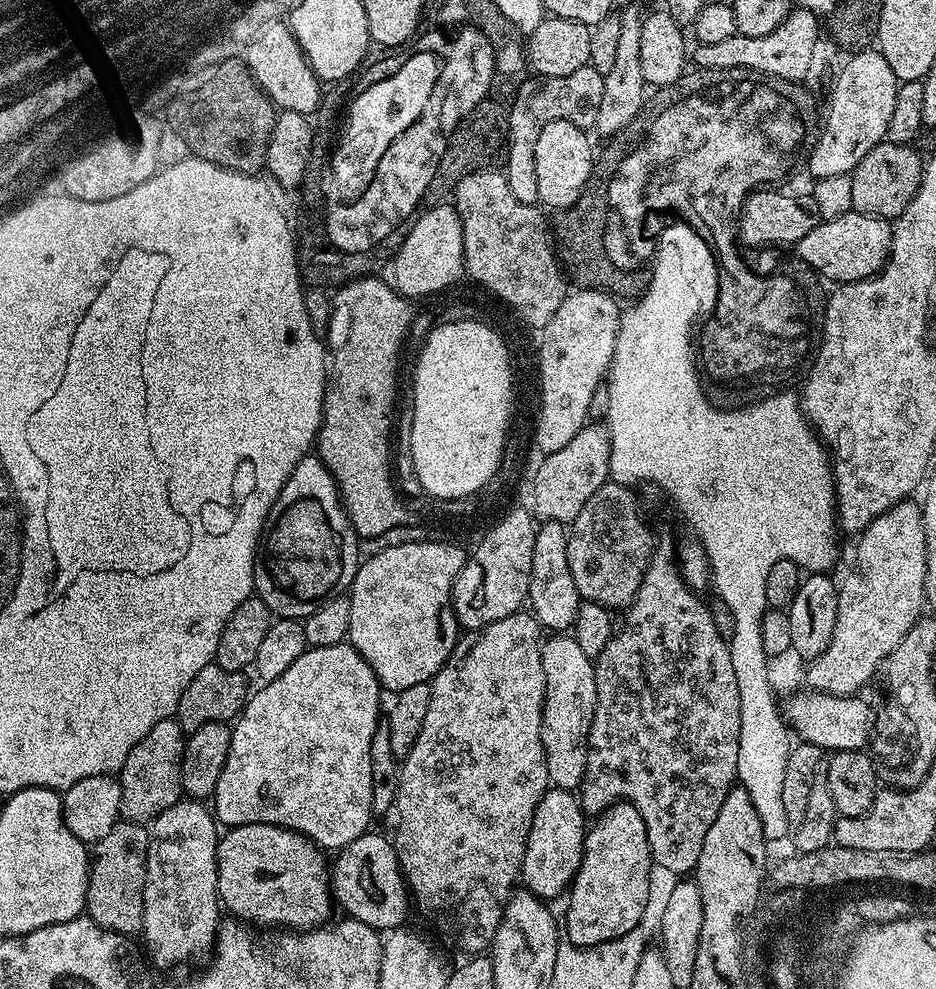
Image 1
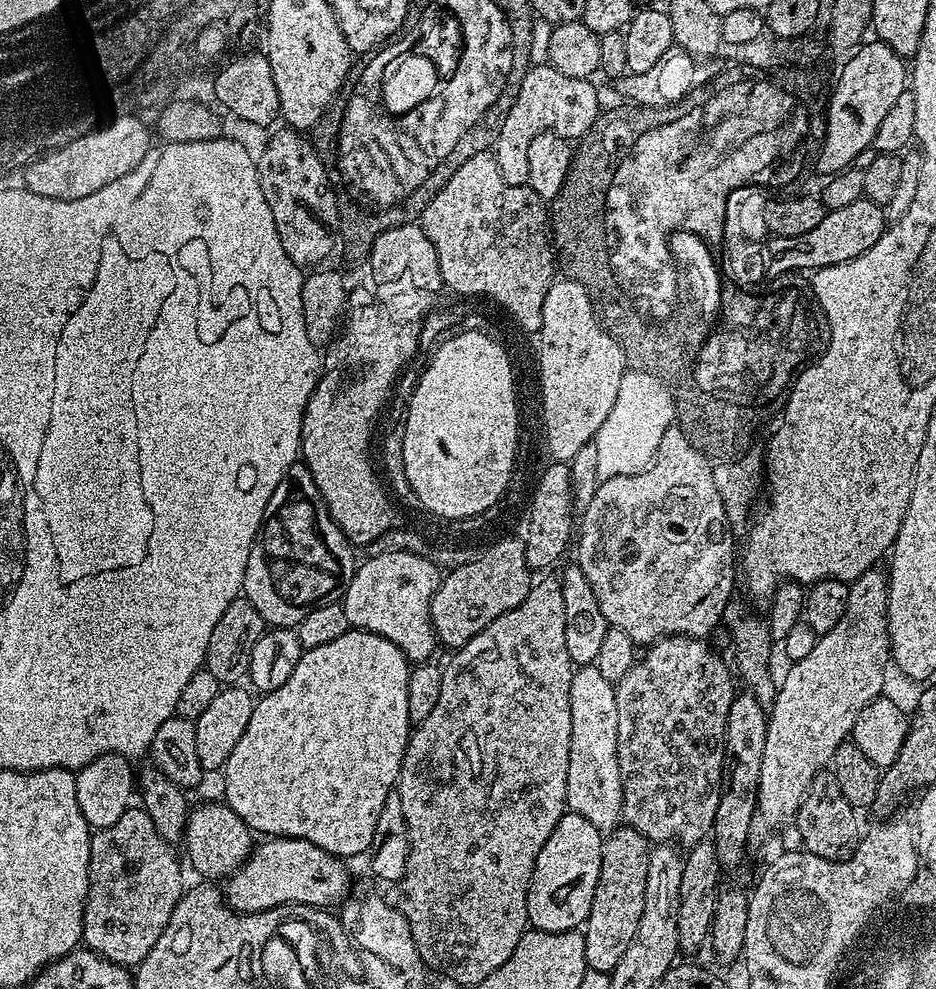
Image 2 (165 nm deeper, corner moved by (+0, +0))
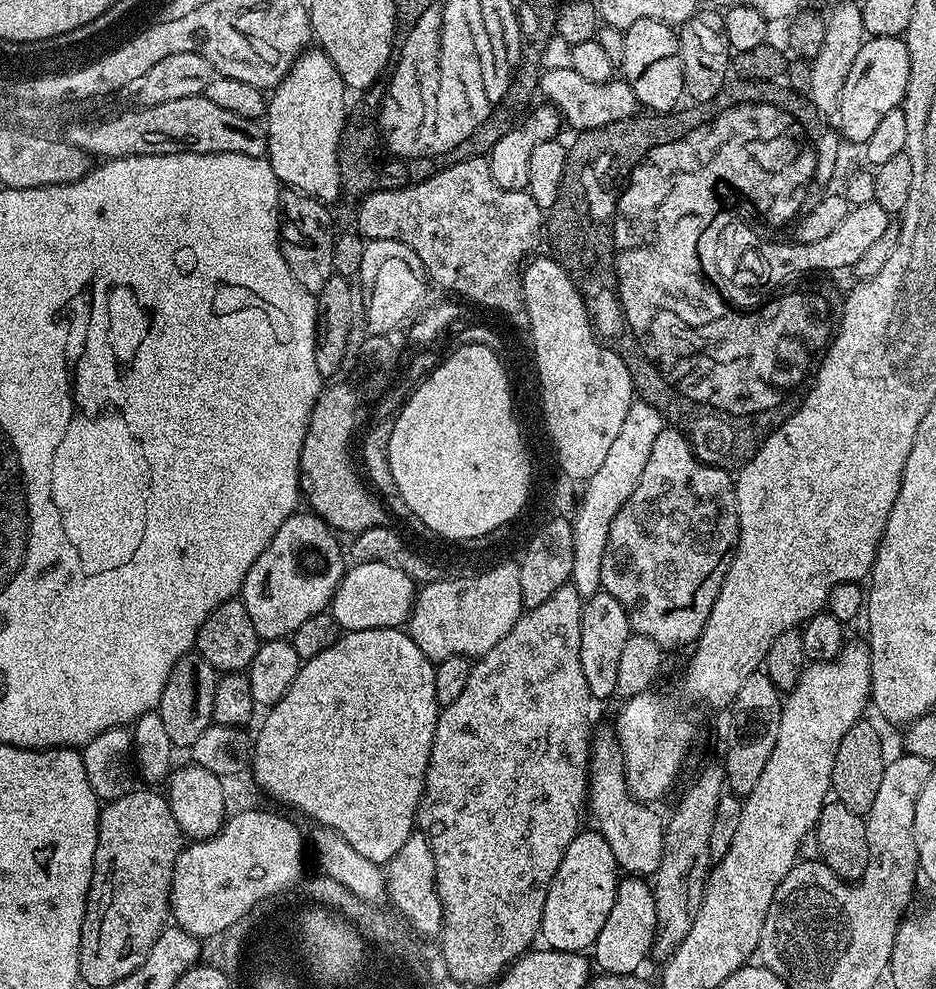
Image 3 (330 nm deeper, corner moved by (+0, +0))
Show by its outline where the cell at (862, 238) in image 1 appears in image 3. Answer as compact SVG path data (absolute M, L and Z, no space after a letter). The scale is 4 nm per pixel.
M875 202L849 207L840 225L818 242L809 244L776 242L770 249L770 254L766 254L770 270L776 271L777 274L784 274L784 271L804 272L800 274L812 274L808 272L831 274L838 267L851 267L866 254L870 246L874 246L874 242L878 242L878 238L889 235L888 220L890 220L890 214L882 210L882 206Z

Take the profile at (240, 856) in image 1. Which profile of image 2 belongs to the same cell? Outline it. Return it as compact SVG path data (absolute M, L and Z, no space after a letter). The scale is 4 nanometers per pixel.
M227 803L220 804L204 804L201 808L193 807L188 814L188 826L184 830L182 844L188 847L188 860L192 863L194 871L208 882L220 882L232 875L239 868L243 867L250 853L253 851L254 839L253 833L242 818L238 818L238 814L234 814L234 810L229 808Z

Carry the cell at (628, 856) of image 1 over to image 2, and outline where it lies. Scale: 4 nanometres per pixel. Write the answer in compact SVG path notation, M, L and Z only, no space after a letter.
M617 826L603 837L602 866L588 919L582 925L586 962L594 972L611 973L638 930L646 906L646 870L650 841L631 826Z

